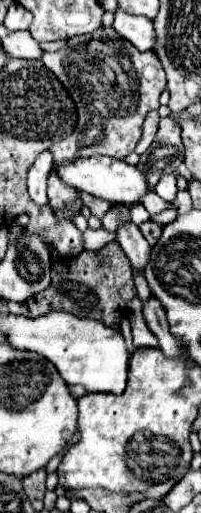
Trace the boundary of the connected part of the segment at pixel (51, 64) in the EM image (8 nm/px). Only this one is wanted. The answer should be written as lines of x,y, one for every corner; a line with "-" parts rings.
100,28
92,34
68,38
66,46
56,52
44,52
42,62
68,90
78,116
74,132
50,148
54,162
76,158
76,154
126,158
134,152
142,136
142,122
150,110
160,106
158,98
166,88
164,68
154,62
152,52
140,52
116,30

